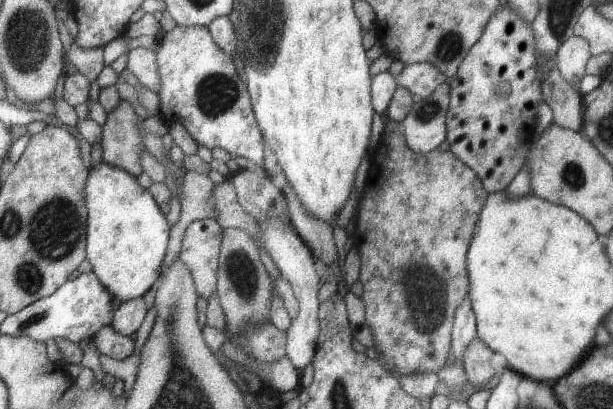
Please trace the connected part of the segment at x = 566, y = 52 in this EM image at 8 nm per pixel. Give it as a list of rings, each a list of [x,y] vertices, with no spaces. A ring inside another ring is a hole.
[[[573,35],[557,50],[557,68],[561,76],[571,86],[580,86],[581,79],[585,76],[585,68],[592,52],[589,42],[585,38]]]

